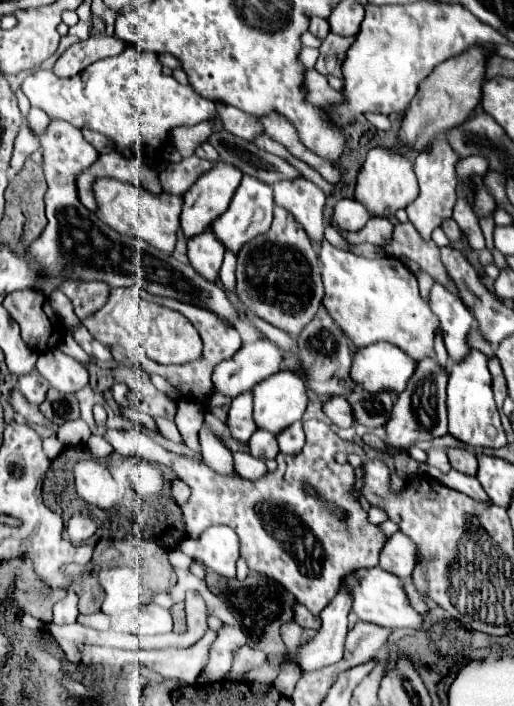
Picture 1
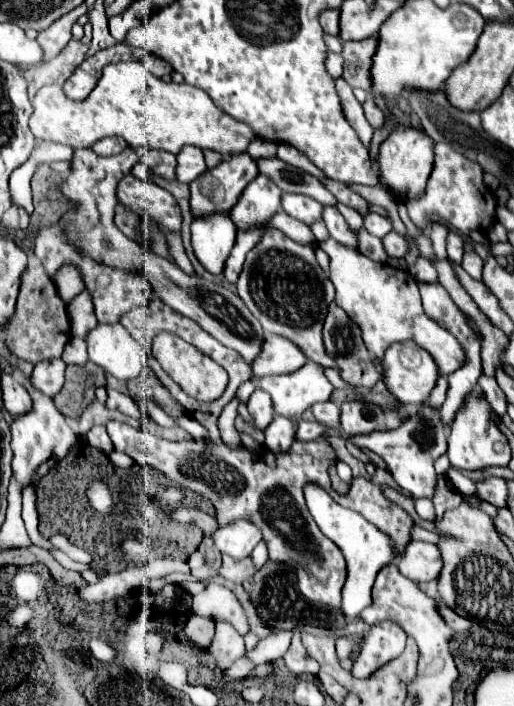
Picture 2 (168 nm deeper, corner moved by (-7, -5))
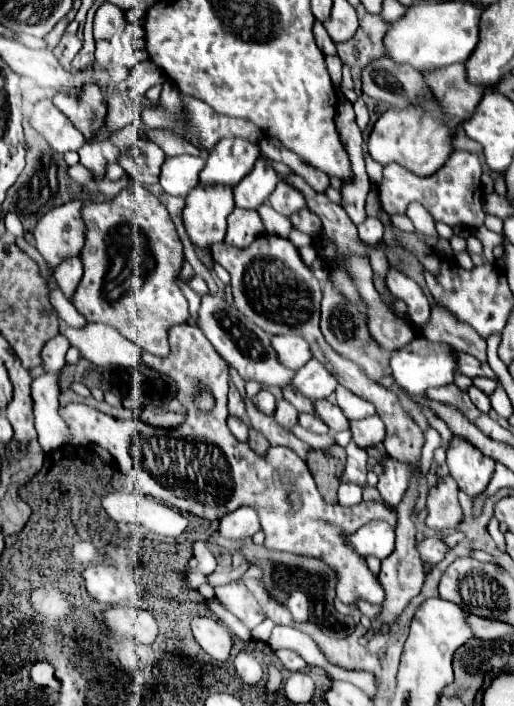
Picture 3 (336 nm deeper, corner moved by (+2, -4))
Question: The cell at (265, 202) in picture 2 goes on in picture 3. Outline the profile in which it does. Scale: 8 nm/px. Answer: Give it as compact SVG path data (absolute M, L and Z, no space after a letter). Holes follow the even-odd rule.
M261 158L255 162L253 170L237 184L233 186L233 196L235 196L235 206L237 208L259 208L267 202L271 192L277 186L277 174L275 170L265 164Z

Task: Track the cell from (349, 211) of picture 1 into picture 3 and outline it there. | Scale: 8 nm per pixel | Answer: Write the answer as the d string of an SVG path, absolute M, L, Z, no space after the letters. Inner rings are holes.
M367 216L367 220L363 224L357 226L359 228L359 238L365 242L365 244L377 244L381 238L383 238L383 224L379 218L371 218Z

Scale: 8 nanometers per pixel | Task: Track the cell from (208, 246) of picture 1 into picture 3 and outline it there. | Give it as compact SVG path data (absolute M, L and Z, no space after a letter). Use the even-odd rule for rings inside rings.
M195 186L187 194L183 208L183 226L195 250L209 252L213 244L223 242L227 232L227 216L233 212L231 188Z

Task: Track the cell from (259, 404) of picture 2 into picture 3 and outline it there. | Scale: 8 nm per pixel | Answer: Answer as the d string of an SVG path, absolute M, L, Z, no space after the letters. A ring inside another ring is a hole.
M261 388L259 394L253 396L251 400L253 400L253 404L257 406L257 410L263 412L263 414L267 414L267 416L271 416L271 414L275 412L275 398L273 398L273 394L271 394L269 390L265 390L265 388Z

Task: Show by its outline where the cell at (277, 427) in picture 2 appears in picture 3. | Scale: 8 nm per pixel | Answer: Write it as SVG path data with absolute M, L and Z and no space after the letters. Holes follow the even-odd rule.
M281 400L281 402L277 402L277 410L275 410L273 418L281 428L291 428L297 424L297 410L287 400Z

